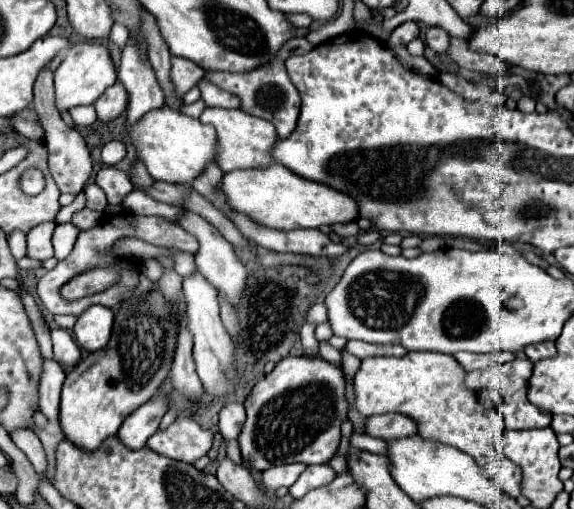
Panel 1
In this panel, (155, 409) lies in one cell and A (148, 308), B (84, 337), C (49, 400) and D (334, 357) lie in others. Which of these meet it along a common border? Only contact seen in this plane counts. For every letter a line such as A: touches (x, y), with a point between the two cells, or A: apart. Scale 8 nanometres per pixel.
A: touches (132, 412)
B: apart
C: apart
D: apart

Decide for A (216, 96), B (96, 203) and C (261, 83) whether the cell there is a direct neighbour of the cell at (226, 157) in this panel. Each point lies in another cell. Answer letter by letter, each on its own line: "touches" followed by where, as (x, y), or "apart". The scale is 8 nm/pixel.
A: touches (223, 107)
B: apart
C: touches (262, 118)

